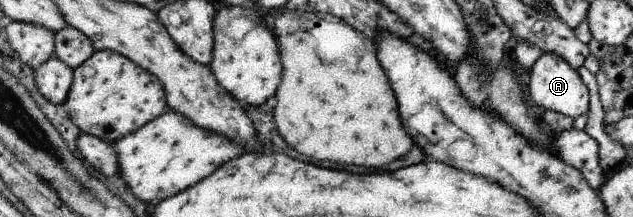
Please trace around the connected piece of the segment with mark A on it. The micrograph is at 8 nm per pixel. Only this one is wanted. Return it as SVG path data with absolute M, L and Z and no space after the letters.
M542 53L542 57L534 63L531 68L530 83L528 88L530 96L534 103L543 107L545 111L556 111L562 113L572 119L576 119L578 115L588 114L588 89L582 83L580 75L574 71L571 65L568 65L564 58L554 55L554 53Z

